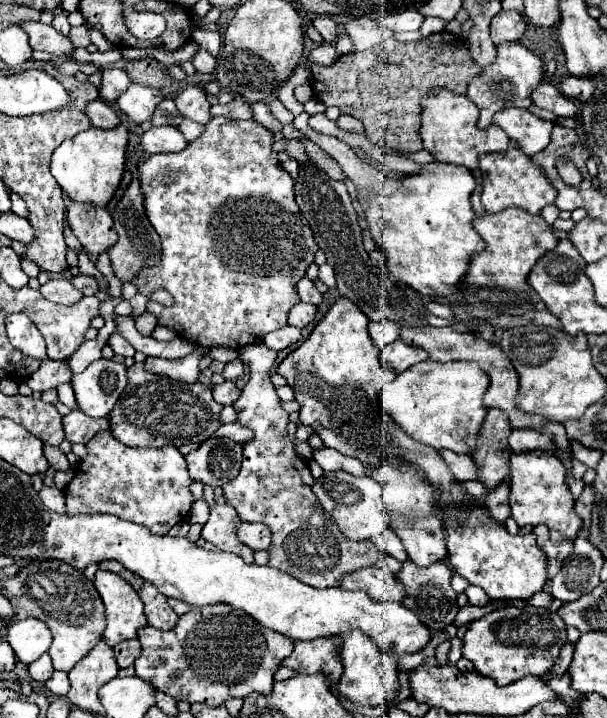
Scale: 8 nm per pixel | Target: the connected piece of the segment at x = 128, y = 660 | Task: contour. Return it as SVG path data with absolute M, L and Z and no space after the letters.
M124 640L114 648L116 662L120 668L128 668L140 656L140 642L138 640Z

